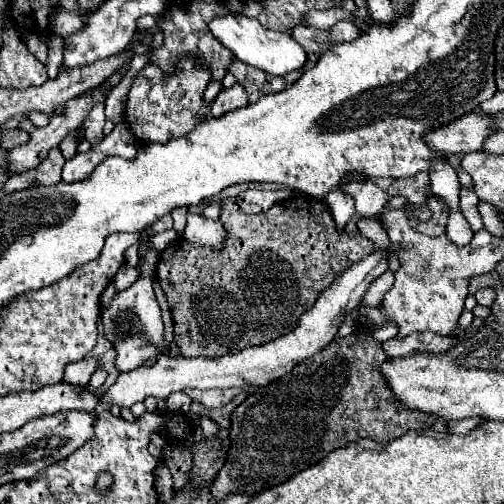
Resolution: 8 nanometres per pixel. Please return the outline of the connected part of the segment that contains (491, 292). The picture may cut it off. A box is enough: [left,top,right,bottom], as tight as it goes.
[475,287,495,307]

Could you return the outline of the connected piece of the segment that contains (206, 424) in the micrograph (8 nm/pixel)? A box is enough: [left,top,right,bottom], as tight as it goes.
[199,417,219,439]

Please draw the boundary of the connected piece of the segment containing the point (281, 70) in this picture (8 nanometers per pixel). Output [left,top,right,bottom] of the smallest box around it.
[209,13,307,75]

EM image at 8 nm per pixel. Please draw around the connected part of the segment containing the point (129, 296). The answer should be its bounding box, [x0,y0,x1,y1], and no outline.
[101,229,171,373]

